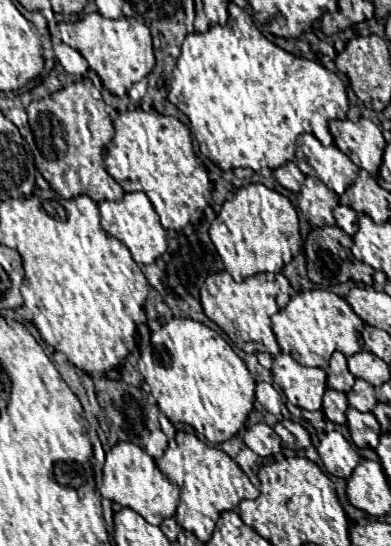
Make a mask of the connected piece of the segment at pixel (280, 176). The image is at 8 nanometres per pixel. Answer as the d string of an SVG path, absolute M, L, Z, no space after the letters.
M288 162L286 166L276 168L276 170L274 170L274 176L276 176L276 180L278 180L284 188L288 188L288 190L292 190L292 192L298 192L298 190L300 190L300 182L306 178L306 176L296 168L294 162Z

